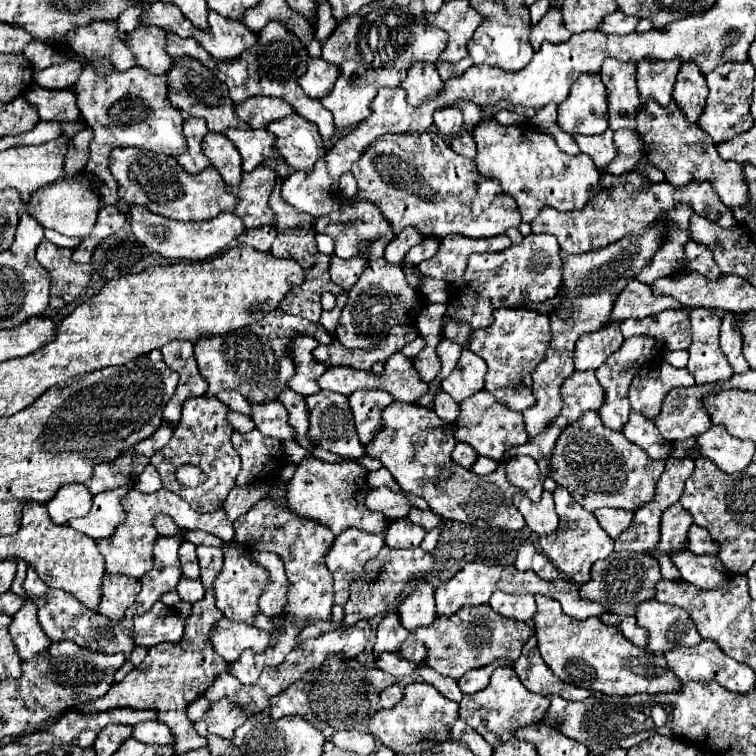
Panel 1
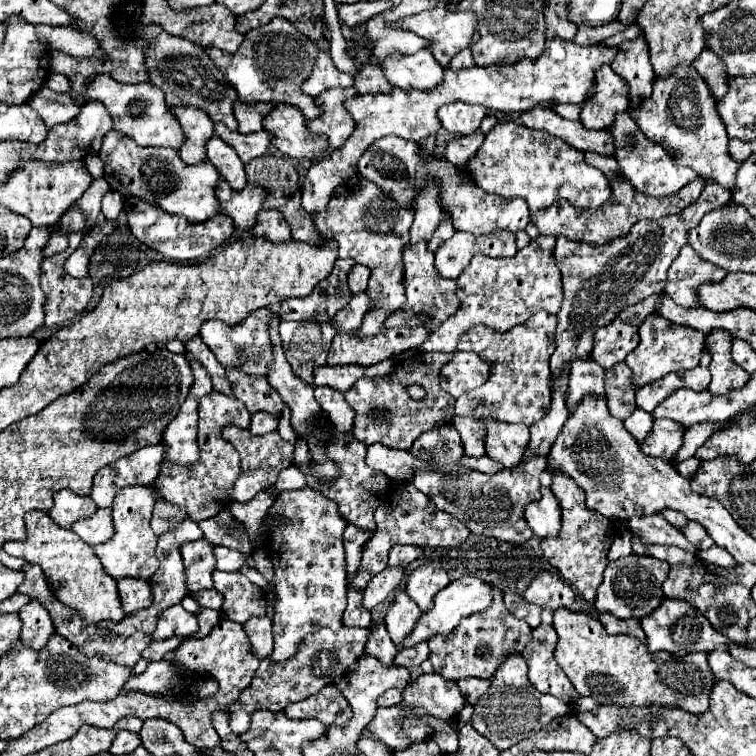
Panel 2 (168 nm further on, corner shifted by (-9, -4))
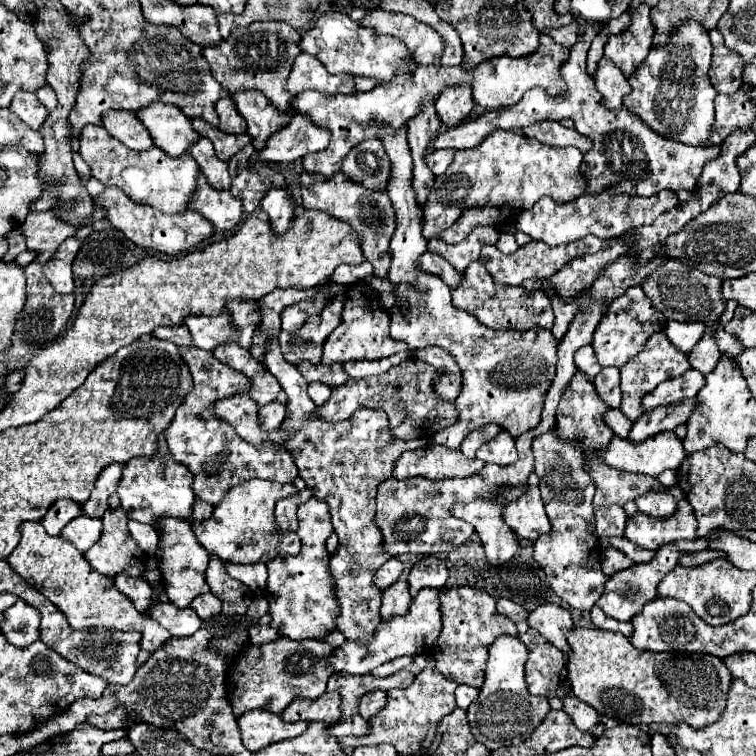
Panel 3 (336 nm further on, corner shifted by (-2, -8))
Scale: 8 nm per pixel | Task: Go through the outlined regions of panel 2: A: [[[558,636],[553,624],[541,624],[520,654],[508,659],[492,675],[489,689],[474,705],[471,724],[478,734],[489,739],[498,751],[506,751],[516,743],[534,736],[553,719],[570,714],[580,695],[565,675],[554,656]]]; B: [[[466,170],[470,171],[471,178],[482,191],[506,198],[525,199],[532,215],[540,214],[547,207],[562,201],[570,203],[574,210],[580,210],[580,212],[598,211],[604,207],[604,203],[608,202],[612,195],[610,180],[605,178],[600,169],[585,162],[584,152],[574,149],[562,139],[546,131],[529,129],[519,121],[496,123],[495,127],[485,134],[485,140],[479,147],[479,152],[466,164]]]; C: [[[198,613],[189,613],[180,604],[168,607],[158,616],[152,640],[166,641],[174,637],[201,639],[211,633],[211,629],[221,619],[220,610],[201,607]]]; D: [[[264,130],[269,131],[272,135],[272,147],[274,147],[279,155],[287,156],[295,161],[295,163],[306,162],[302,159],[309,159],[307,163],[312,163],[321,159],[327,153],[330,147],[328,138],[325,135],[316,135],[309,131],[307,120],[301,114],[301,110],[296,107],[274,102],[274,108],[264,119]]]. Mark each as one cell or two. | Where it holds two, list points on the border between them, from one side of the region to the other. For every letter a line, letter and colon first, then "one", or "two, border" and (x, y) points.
A: two, border (521, 654), (527, 667), (528, 680), (539, 691), (553, 694), (572, 705)
B: one
C: two, border (195, 614), (198, 627), (188, 637)
D: one

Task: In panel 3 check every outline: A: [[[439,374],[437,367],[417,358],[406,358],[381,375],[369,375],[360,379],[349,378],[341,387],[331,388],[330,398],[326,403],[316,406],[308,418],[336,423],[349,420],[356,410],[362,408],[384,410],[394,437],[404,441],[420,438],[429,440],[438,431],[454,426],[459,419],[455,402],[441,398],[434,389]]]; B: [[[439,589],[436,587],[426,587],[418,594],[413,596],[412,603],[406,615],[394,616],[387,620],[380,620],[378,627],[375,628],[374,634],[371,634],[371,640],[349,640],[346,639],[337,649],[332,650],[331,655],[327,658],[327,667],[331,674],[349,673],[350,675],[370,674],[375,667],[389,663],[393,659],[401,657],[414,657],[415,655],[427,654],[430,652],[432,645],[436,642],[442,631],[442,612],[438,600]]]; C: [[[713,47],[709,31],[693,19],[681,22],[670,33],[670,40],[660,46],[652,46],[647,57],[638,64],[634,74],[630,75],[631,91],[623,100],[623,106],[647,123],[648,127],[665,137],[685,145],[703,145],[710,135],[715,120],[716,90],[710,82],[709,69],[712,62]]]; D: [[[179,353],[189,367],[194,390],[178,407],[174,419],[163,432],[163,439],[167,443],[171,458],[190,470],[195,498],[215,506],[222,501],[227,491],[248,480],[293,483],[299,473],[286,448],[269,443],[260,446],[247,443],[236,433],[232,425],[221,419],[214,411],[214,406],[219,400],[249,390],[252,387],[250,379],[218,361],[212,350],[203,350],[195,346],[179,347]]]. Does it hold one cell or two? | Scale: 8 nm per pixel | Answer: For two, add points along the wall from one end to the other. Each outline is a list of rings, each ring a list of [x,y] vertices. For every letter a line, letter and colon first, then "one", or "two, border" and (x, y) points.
A: one
B: one
C: one
D: one

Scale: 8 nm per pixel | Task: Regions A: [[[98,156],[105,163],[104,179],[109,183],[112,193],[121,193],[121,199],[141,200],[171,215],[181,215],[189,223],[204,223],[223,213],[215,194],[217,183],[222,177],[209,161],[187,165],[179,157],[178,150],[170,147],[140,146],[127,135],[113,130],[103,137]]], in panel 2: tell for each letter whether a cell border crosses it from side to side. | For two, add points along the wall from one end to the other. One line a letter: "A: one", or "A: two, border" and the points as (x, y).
A: one

